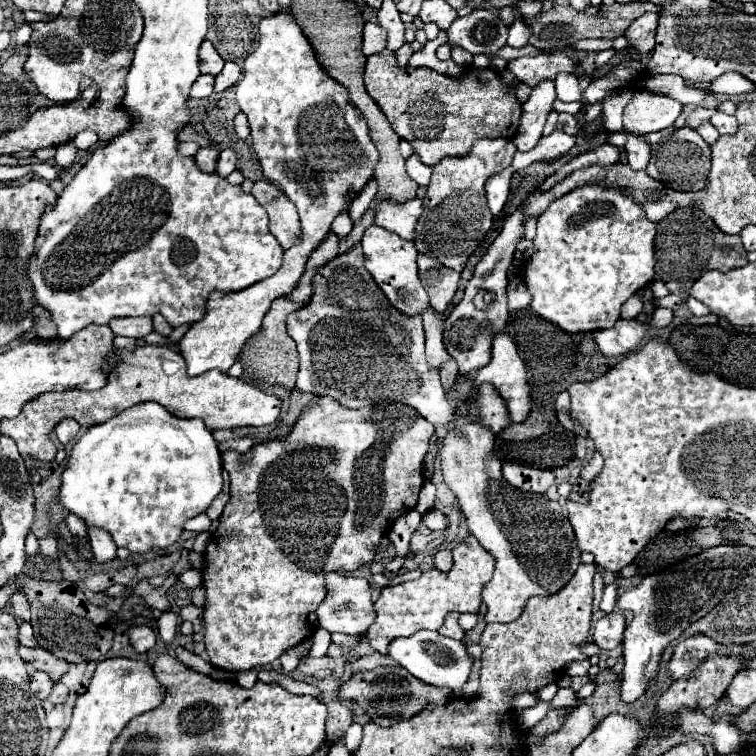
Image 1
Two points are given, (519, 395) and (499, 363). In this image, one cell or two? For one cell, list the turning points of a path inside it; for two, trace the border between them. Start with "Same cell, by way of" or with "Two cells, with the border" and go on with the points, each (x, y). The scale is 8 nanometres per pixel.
Same cell, by way of (518, 386)

